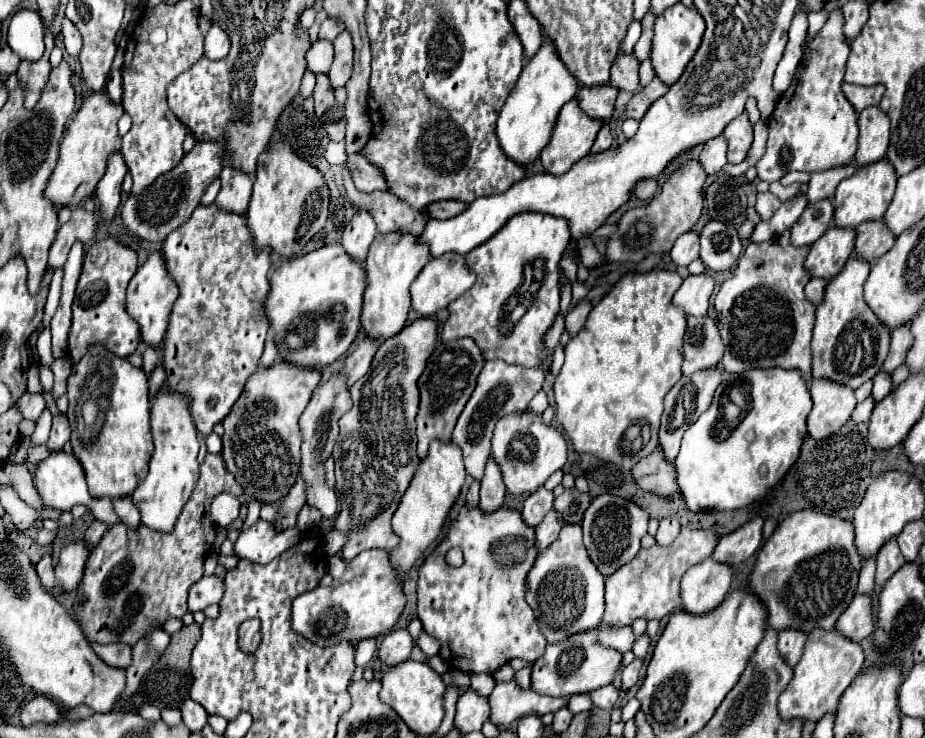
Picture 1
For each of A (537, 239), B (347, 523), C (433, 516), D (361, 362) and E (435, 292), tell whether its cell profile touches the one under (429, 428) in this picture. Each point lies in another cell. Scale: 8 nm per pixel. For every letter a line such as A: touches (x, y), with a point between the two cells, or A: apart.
A: touches (472, 340)
B: touches (418, 402)
C: touches (429, 446)
D: apart
E: apart

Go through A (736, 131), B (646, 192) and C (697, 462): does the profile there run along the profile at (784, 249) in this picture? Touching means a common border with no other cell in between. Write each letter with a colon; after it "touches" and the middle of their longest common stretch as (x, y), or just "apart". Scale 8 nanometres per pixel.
A: apart
B: apart
C: touches (773, 368)

